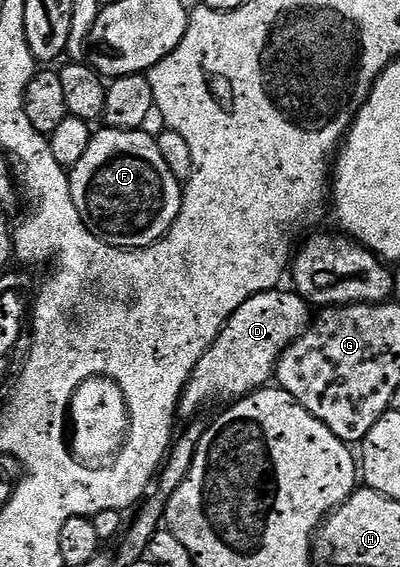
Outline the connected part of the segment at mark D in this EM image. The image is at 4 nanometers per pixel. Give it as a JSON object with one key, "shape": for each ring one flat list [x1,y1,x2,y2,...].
{"shape":[[279,288,269,290,268,292,260,292,256,296,252,296,248,300,244,300,244,304,240,304,240,308,236,308,236,312,224,324,224,328,220,332,220,336,216,336,216,340,208,348,208,352,204,352,204,356,200,356,200,364,196,364,196,368,192,372,192,376,188,380,188,384,182,393,182,400,178,403,178,413,186,420,194,420,198,413,205,406,210,406,213,402,222,402,221,404,230,404,239,398,245,398,248,394,253,394,255,390,261,390,267,385,266,382,275,377,278,361,284,351,290,347,295,340,310,329,312,325,312,314,310,318,310,310,312,306,307,299,293,289]]}

